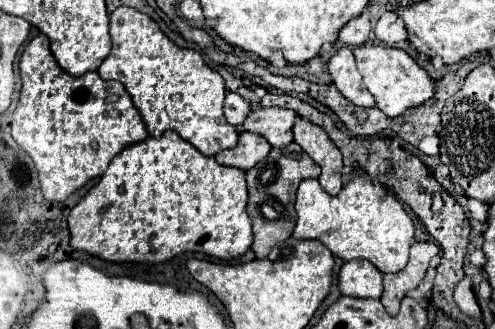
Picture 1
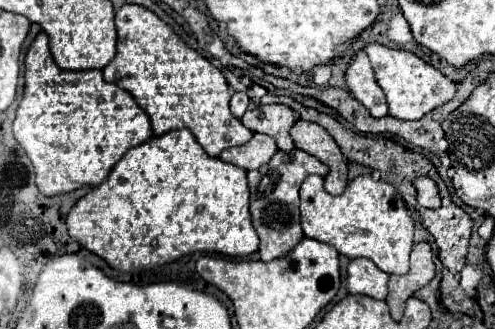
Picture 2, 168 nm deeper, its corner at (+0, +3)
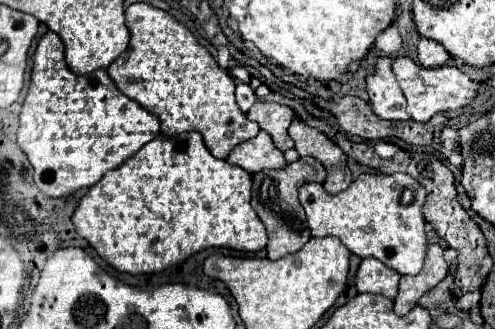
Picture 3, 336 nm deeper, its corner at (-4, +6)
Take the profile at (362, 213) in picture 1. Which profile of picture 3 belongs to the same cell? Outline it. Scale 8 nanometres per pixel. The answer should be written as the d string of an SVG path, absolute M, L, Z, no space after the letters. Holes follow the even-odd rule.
M362 174L344 192L330 196L322 184L302 184L300 204L306 210L312 236L336 236L360 258L376 258L400 274L418 274L426 256L426 220L422 206L426 188L410 174ZM404 192L412 194L412 202L404 204Z

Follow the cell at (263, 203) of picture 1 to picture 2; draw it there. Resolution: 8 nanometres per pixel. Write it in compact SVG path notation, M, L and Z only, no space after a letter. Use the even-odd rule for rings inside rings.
M292 149L292 151L278 151L270 163L248 171L248 185L250 185L250 213L252 213L252 225L260 237L258 255L262 261L272 261L274 257L280 257L282 253L288 253L302 237L300 229L300 211L298 211L298 191L308 175L320 175L324 177L328 173L328 167L314 155Z

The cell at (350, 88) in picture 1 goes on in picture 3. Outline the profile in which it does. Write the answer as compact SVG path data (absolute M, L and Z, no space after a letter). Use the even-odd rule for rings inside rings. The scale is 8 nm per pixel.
M378 58L374 72L366 78L366 84L374 114L386 120L410 120L406 98L392 72L392 58Z

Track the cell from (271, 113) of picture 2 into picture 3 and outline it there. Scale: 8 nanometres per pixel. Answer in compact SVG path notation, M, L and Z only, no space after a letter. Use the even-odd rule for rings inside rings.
M256 102L246 116L258 122L258 126L272 136L272 142L280 152L286 152L294 146L292 138L288 136L288 126L294 120L294 112L288 106L274 102Z

